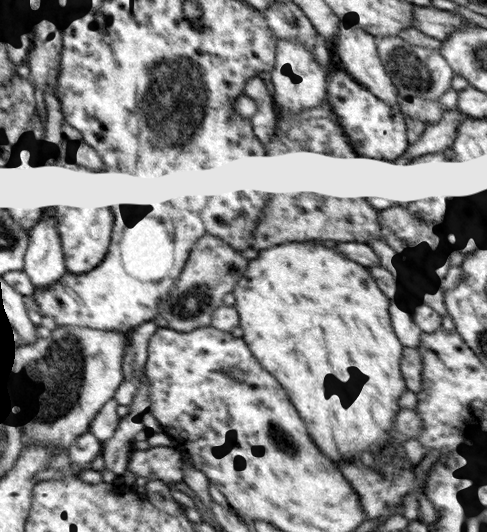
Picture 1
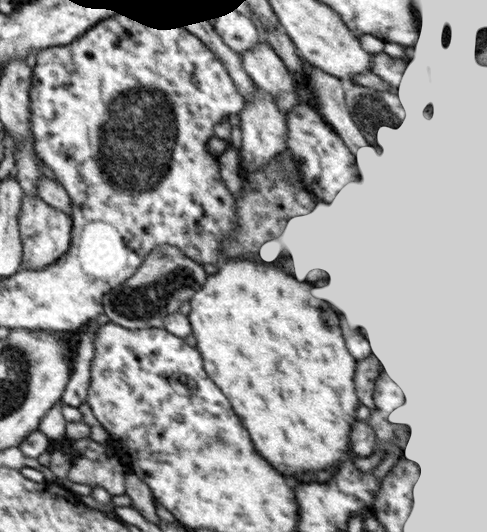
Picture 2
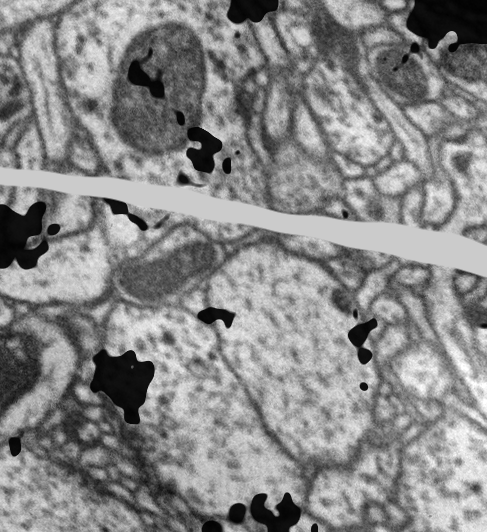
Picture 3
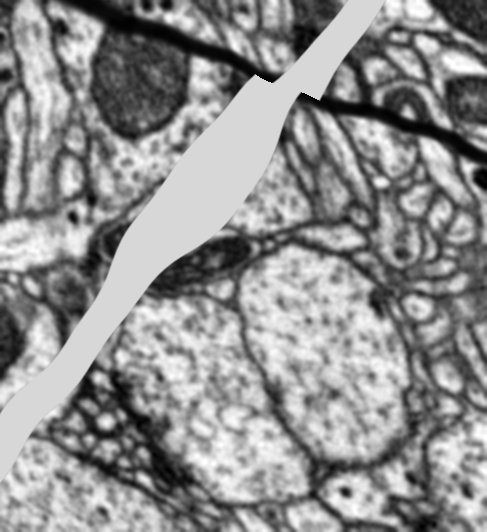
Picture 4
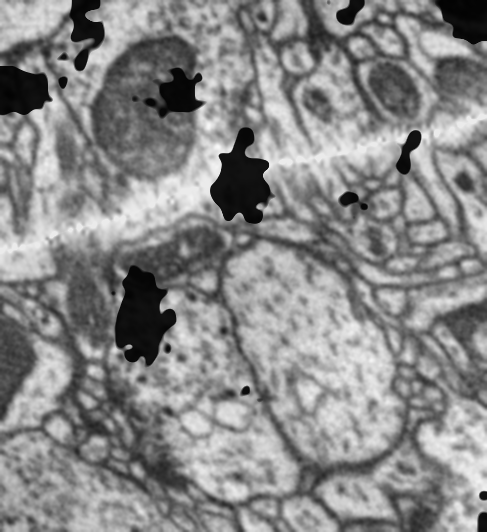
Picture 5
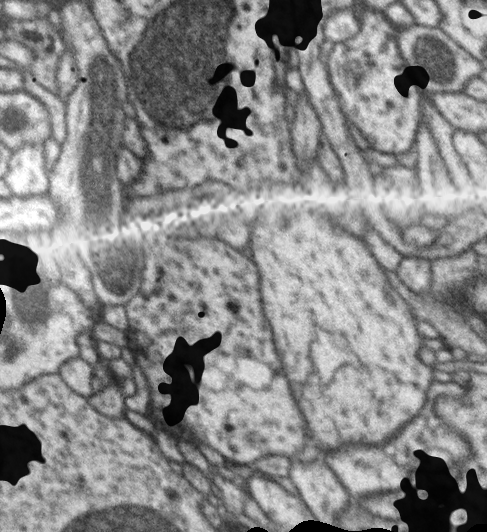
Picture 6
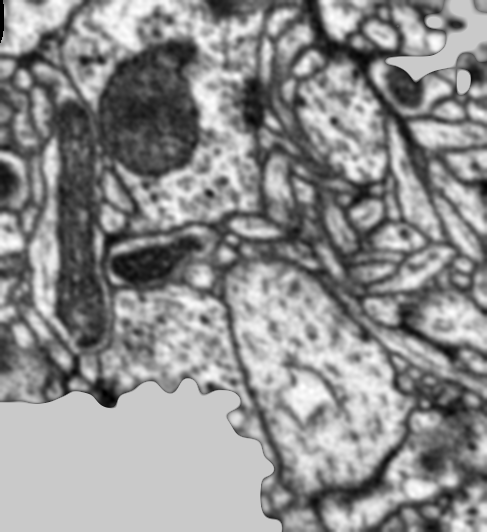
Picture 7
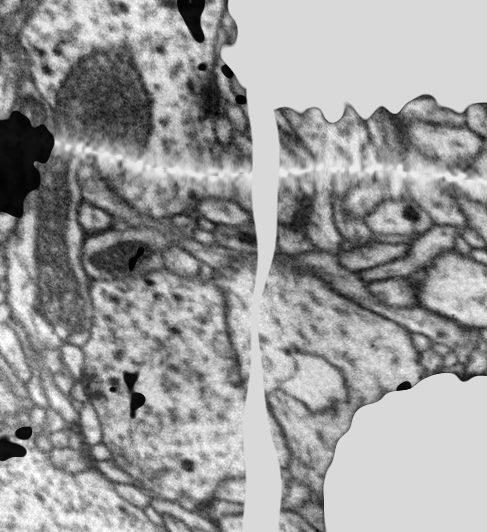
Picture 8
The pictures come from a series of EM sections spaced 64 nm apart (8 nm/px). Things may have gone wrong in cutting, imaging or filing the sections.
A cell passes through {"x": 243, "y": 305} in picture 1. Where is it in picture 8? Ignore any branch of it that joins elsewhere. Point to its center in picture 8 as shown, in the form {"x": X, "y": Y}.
{"x": 340, "y": 388}

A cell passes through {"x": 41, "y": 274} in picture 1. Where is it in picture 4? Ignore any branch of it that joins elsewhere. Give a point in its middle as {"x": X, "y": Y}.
{"x": 15, "y": 111}

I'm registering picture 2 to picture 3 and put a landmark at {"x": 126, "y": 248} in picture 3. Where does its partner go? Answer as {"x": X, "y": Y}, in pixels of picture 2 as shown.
{"x": 109, "y": 273}

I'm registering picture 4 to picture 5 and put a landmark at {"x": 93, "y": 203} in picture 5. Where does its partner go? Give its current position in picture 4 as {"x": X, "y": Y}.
{"x": 83, "y": 169}

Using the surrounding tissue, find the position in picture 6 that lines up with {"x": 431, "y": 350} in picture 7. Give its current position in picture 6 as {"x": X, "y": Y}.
{"x": 459, "y": 322}

